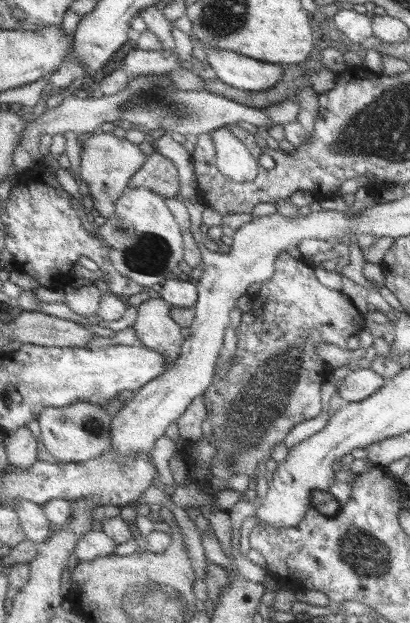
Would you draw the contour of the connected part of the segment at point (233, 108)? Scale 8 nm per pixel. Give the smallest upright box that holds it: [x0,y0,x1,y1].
[21,74,274,162]

